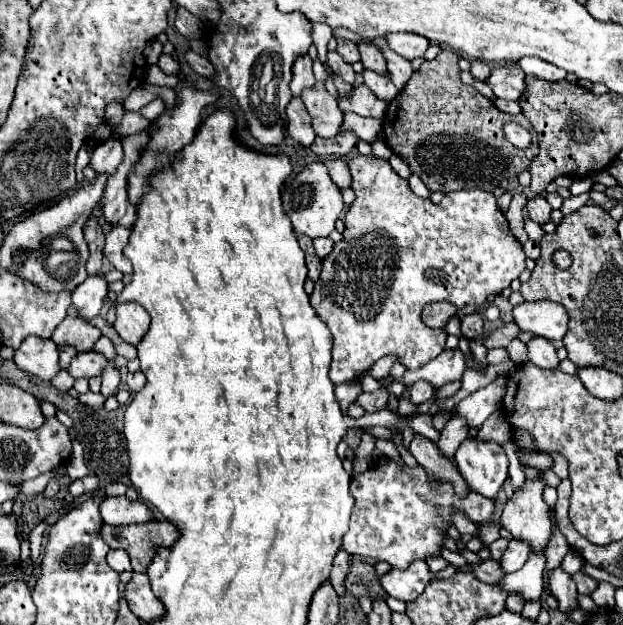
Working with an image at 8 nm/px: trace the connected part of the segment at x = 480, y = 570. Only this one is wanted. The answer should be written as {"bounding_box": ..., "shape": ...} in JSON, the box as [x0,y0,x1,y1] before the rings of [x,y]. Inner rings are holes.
{"bounding_box":[460,559,504,583],"shape":[[[484,559],[480,563],[468,563],[460,567],[460,571],[472,571],[480,581],[486,581],[486,583],[498,583],[504,577],[504,571],[498,567],[498,561],[494,559]]]}

